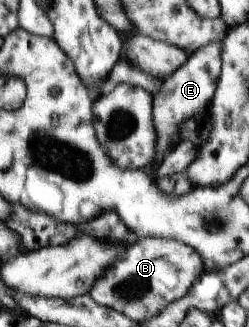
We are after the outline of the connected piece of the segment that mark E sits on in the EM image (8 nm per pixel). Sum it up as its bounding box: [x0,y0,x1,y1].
[152,41,221,163]

